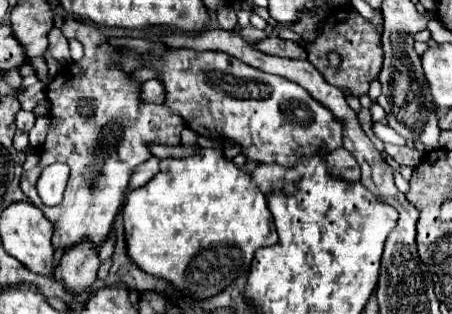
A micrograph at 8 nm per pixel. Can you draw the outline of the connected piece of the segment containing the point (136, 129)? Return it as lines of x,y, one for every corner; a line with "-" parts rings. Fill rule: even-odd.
66,17
62,33
76,37
84,45
84,57
66,69
62,67
48,85
50,131
40,147
44,151
40,151
38,167
24,171
20,181
28,199
40,203
40,209
52,221
52,247
56,251
68,251
84,241
92,247
100,247
108,241
112,223
124,205
134,169
152,159
150,143
180,145
180,133
184,129
184,121
172,111
166,111
164,105
140,103
140,85
132,83
130,75
118,67
116,49
106,43
108,37
98,31
98,27
-
56,161
70,167
70,179
62,203
48,207
42,205
36,193
36,181
40,171

